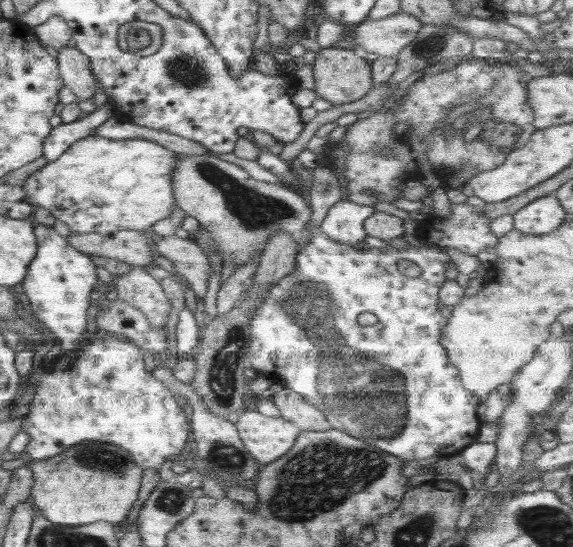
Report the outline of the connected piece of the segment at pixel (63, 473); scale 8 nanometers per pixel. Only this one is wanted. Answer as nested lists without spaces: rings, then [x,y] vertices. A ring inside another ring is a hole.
[[[81,442],[68,450],[43,460],[28,458],[28,465],[33,471],[33,486],[30,490],[30,502],[39,516],[55,525],[83,526],[93,522],[105,521],[116,526],[128,518],[141,488],[143,467],[133,461],[127,450],[113,446],[109,442]]]

